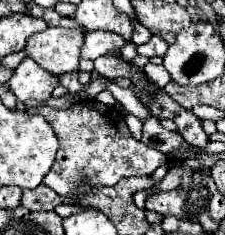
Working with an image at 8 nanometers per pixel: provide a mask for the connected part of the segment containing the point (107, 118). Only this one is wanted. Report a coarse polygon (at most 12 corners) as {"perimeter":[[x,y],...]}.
{"perimeter":[[99,101],[37,105],[59,139],[61,197],[147,177],[167,155]]}

